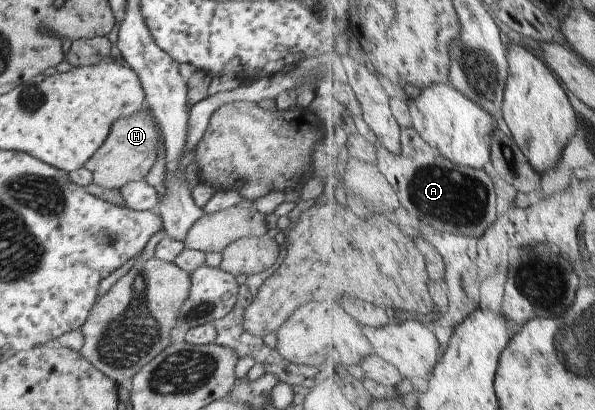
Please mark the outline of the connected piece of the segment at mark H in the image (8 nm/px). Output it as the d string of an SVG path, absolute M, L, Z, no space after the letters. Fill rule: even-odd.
M144 105L124 118L114 118L104 142L83 165L90 172L92 183L101 188L122 188L128 182L143 181L154 162L156 162L156 154L158 154L158 141L162 140L158 122L154 122L154 116L150 114L148 107ZM120 158L126 158L128 166L124 166L124 174L120 174L118 178L118 162L122 162Z

